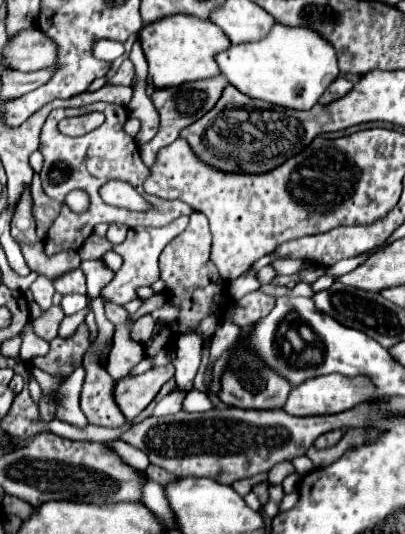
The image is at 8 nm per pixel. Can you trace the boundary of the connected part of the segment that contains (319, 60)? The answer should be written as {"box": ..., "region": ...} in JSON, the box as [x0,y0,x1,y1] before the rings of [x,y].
{"box":[216,23,340,111],"region":[[[280,23],[274,25],[272,33],[262,41],[232,45],[228,51],[216,55],[216,61],[222,75],[244,95],[296,111],[312,109],[340,75],[336,53],[328,41],[322,41],[322,37],[310,29],[290,29]]]}

